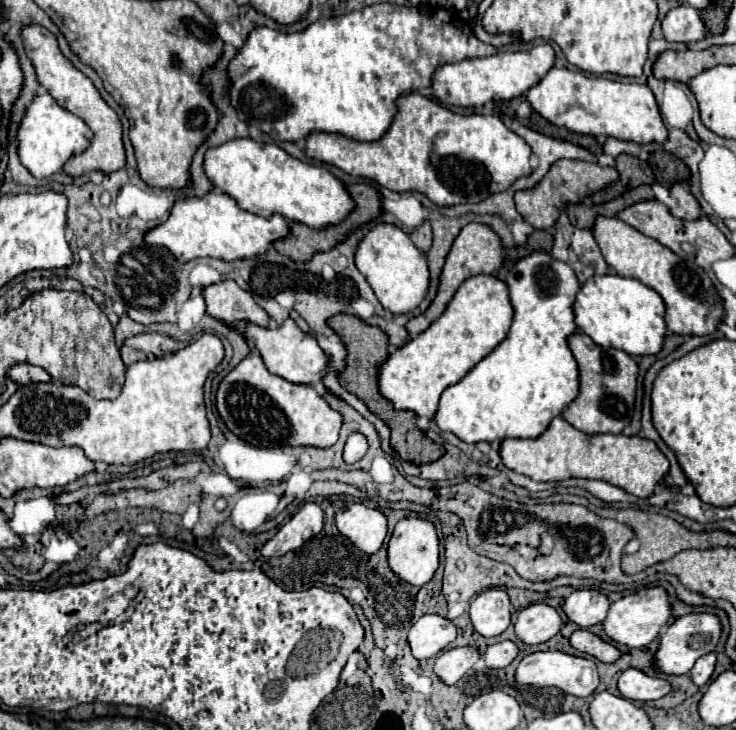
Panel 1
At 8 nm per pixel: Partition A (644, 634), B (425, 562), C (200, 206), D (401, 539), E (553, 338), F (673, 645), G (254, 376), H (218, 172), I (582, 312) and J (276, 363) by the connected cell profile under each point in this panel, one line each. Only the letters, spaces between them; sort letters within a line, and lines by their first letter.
A
B D
C
E
F
G
H
I
J

